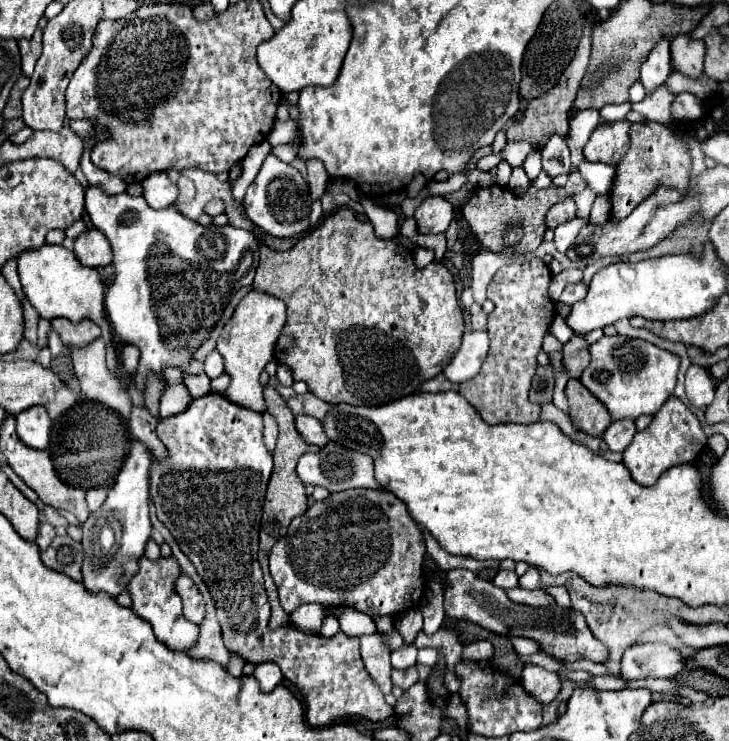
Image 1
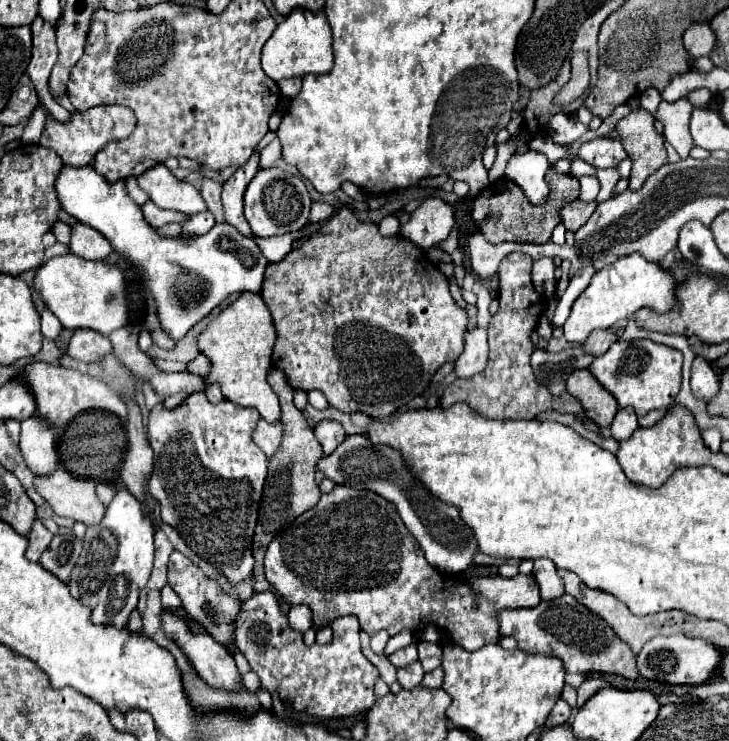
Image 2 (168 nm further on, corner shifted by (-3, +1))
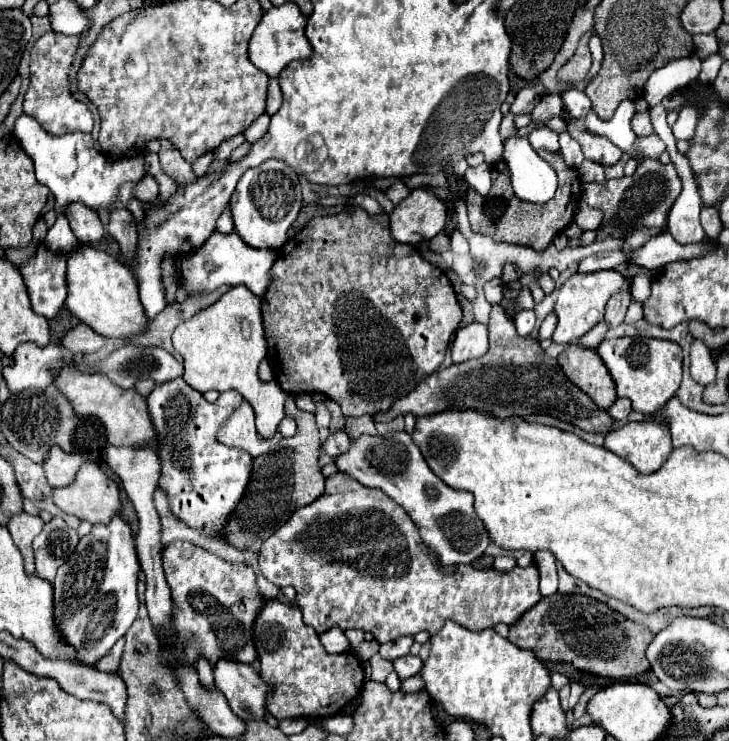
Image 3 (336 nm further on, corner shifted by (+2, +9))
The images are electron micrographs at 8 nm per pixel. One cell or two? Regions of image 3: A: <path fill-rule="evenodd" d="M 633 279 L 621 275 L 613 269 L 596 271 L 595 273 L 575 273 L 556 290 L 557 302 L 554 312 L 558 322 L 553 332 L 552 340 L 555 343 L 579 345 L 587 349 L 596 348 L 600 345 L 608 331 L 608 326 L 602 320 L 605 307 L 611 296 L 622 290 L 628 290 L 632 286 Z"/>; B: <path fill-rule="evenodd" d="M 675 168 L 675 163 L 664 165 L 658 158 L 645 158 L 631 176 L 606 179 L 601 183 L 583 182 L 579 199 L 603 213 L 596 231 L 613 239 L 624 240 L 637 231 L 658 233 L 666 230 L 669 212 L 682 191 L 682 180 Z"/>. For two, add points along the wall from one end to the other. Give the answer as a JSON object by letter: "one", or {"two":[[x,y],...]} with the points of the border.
{"A":{"two":[[601,320],[588,331],[576,343]]},"B":"one"}

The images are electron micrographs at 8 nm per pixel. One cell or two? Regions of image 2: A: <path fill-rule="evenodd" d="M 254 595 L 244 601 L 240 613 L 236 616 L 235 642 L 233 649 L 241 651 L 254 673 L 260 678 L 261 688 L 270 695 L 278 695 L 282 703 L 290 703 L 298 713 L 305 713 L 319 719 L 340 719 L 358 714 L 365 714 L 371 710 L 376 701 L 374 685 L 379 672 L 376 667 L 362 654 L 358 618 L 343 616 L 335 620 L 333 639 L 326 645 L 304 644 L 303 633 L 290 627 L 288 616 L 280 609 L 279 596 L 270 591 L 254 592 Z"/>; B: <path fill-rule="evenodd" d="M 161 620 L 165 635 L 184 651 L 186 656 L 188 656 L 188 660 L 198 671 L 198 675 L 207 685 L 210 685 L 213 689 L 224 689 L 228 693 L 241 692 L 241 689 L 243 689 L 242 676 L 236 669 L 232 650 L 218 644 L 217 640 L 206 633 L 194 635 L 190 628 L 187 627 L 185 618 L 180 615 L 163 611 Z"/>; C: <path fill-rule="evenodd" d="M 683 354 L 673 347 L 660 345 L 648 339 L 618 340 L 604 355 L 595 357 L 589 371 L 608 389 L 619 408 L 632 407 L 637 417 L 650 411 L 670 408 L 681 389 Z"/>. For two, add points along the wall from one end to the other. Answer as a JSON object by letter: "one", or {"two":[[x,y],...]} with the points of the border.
{"A":"one","B":"one","C":"one"}

